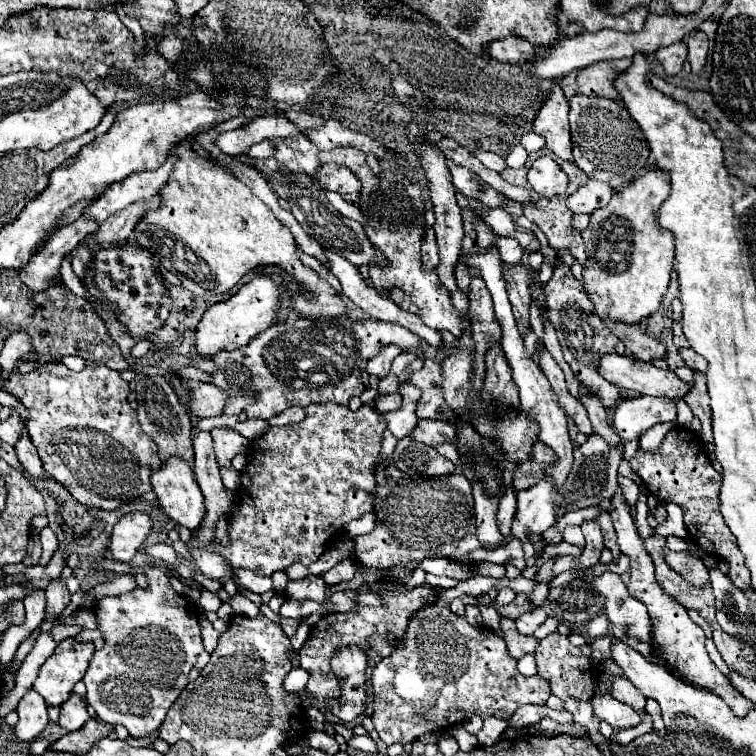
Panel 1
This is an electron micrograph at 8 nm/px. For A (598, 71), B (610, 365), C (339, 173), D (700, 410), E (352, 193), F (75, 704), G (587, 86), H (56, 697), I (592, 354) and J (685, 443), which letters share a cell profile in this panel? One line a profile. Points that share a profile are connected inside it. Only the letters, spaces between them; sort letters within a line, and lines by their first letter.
A G
B
C E
D
F
H
I
J

